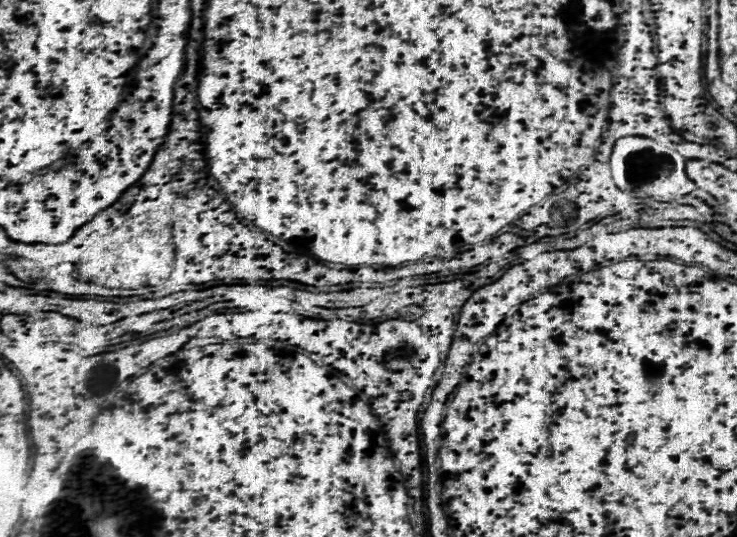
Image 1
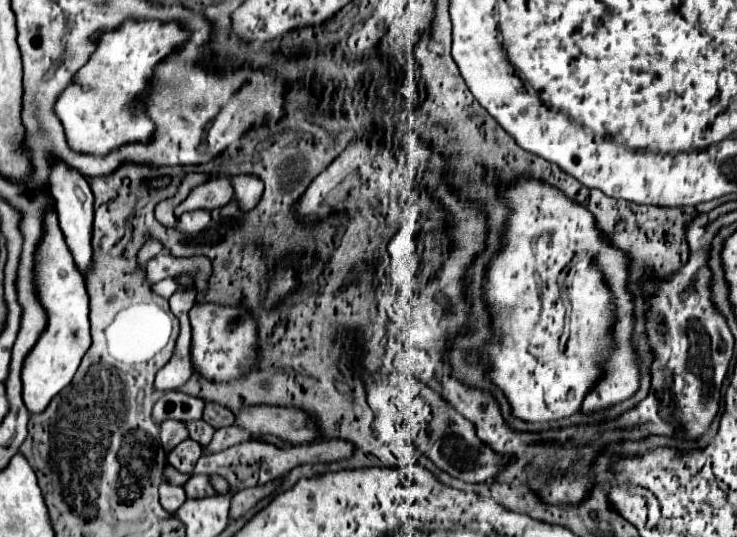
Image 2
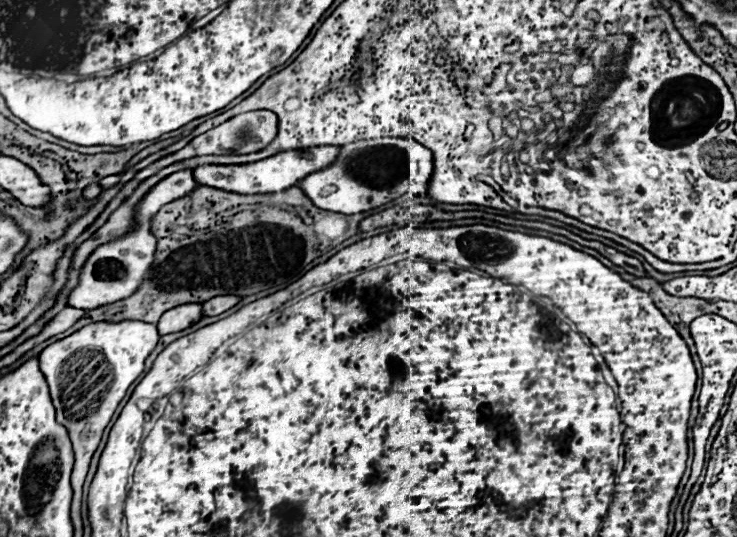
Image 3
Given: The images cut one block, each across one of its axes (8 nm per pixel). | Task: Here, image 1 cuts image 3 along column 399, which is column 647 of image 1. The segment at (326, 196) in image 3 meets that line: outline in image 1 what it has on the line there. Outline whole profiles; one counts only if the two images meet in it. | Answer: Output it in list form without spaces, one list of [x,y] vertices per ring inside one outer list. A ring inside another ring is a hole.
[[[624,136],[618,138],[610,154],[610,172],[618,190],[634,198],[652,198],[660,196],[666,200],[682,198],[690,194],[696,186],[684,174],[684,158],[670,148],[664,148],[656,140],[644,136]]]

